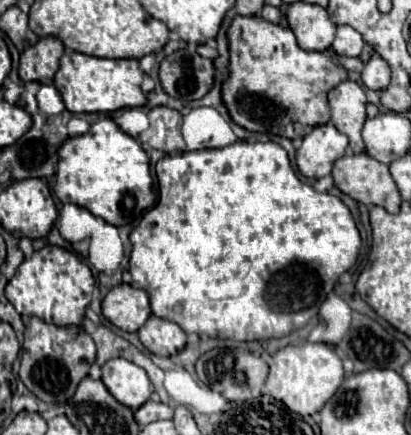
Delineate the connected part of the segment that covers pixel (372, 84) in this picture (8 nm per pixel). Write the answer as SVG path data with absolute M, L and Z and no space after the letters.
M373 55L367 61L361 77L363 77L363 83L365 83L367 89L383 91L383 89L387 89L389 81L391 81L391 69L379 55Z

